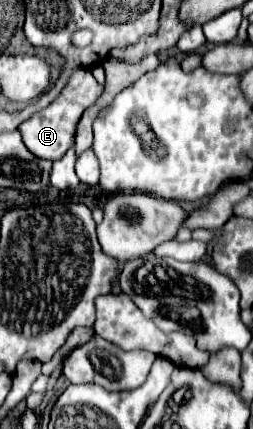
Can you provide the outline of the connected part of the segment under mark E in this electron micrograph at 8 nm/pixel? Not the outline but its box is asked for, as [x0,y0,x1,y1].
[19,69,105,161]

